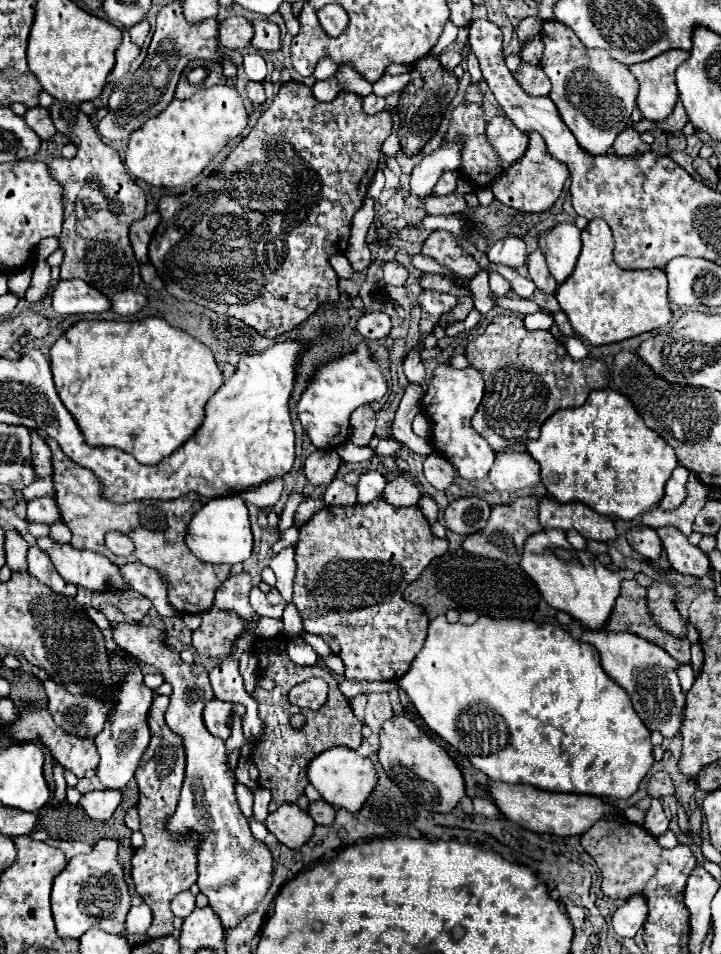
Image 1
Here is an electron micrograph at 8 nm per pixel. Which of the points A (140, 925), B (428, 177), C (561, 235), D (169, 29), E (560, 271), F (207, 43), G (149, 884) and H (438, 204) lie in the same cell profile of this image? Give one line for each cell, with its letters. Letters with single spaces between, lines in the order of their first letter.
A
B
C E
D F
G
H

